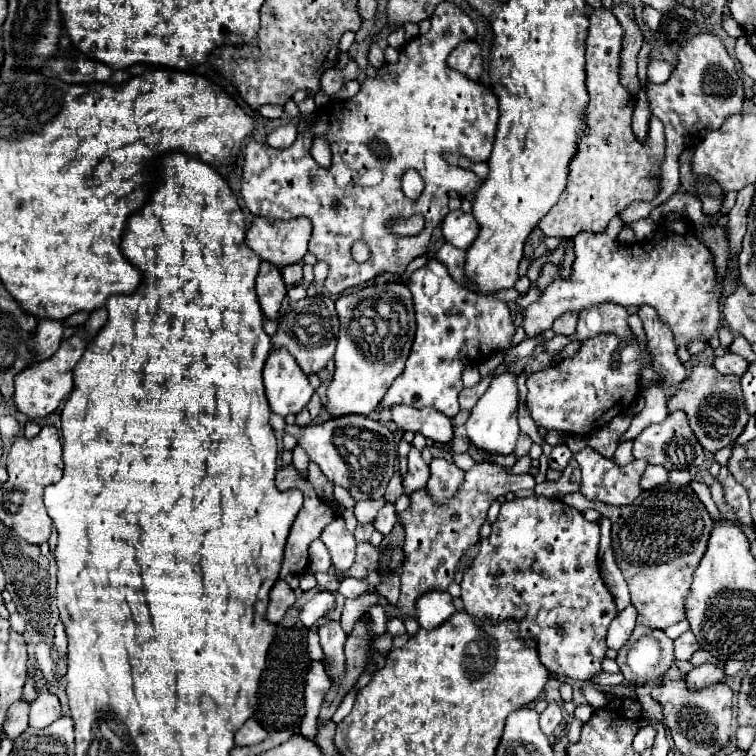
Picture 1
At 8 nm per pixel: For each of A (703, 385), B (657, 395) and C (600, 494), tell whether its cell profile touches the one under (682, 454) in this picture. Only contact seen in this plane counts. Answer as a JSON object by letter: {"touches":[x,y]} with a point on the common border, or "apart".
{"A":{"touches":[689,427]},"B":{"touches":[649,424]},"C":{"touches":[643,459]}}

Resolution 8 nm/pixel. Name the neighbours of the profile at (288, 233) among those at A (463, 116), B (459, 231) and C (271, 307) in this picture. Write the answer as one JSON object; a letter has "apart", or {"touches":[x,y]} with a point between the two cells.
{"A":{"touches":[292,219]},"B":"apart","C":{"touches":[271,264]}}

